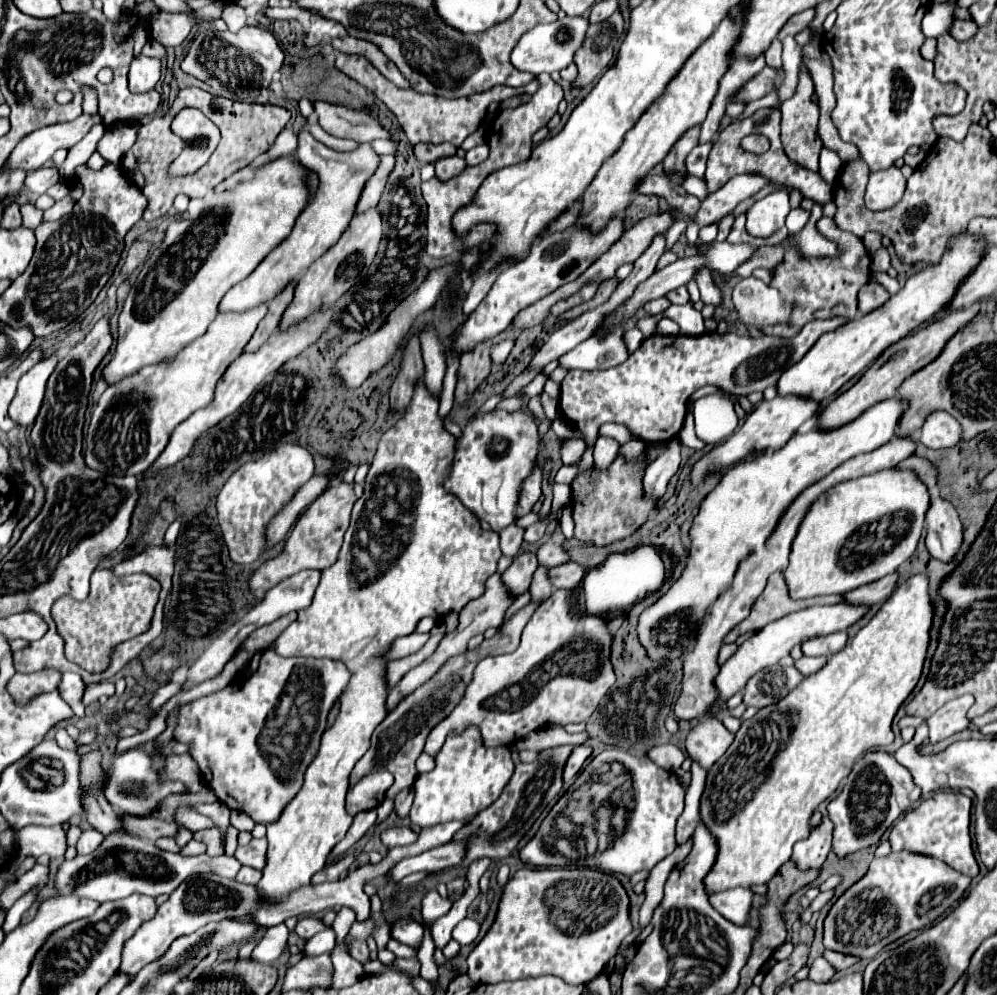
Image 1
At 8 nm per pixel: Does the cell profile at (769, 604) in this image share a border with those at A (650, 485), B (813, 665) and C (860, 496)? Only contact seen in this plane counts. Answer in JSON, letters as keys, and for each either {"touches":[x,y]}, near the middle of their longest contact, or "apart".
{"A":"apart","B":"apart","C":{"touches":[808,597]}}

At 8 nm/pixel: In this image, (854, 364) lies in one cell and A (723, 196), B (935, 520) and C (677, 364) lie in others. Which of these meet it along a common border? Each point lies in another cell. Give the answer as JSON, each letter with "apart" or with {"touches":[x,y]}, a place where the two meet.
{"A":"apart","B":"apart","C":{"touches":[808,350]}}

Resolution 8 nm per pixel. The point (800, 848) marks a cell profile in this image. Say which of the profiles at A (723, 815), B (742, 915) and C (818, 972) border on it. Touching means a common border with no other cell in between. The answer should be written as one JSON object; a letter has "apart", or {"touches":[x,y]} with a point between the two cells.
{"A":{"touches":[796,842]},"B":"apart","C":"apart"}

